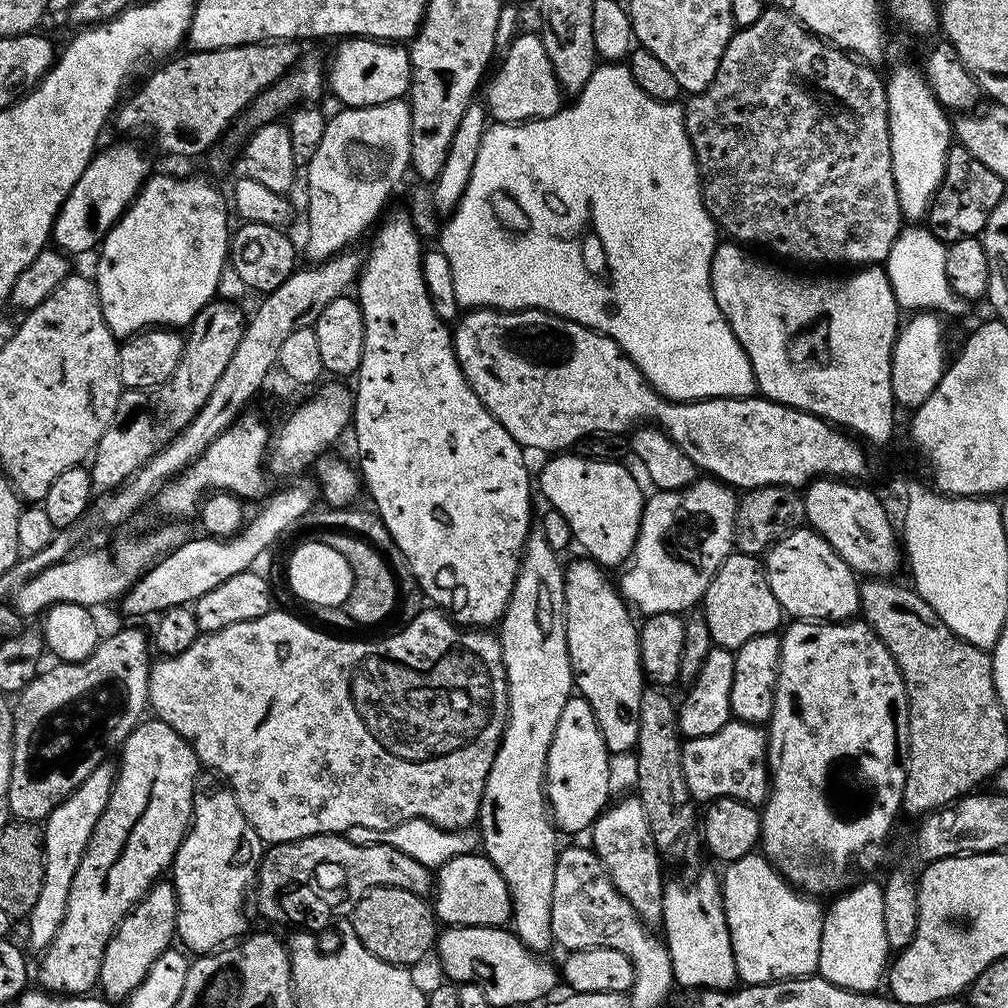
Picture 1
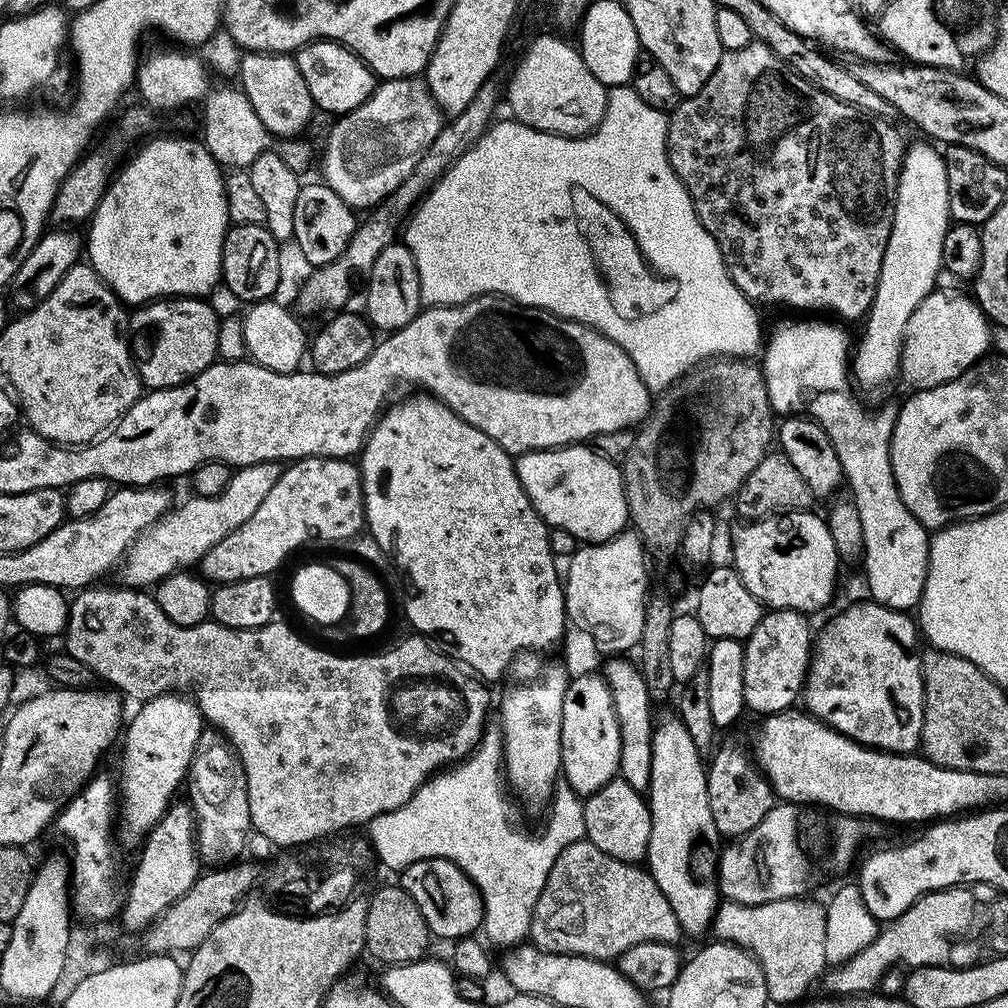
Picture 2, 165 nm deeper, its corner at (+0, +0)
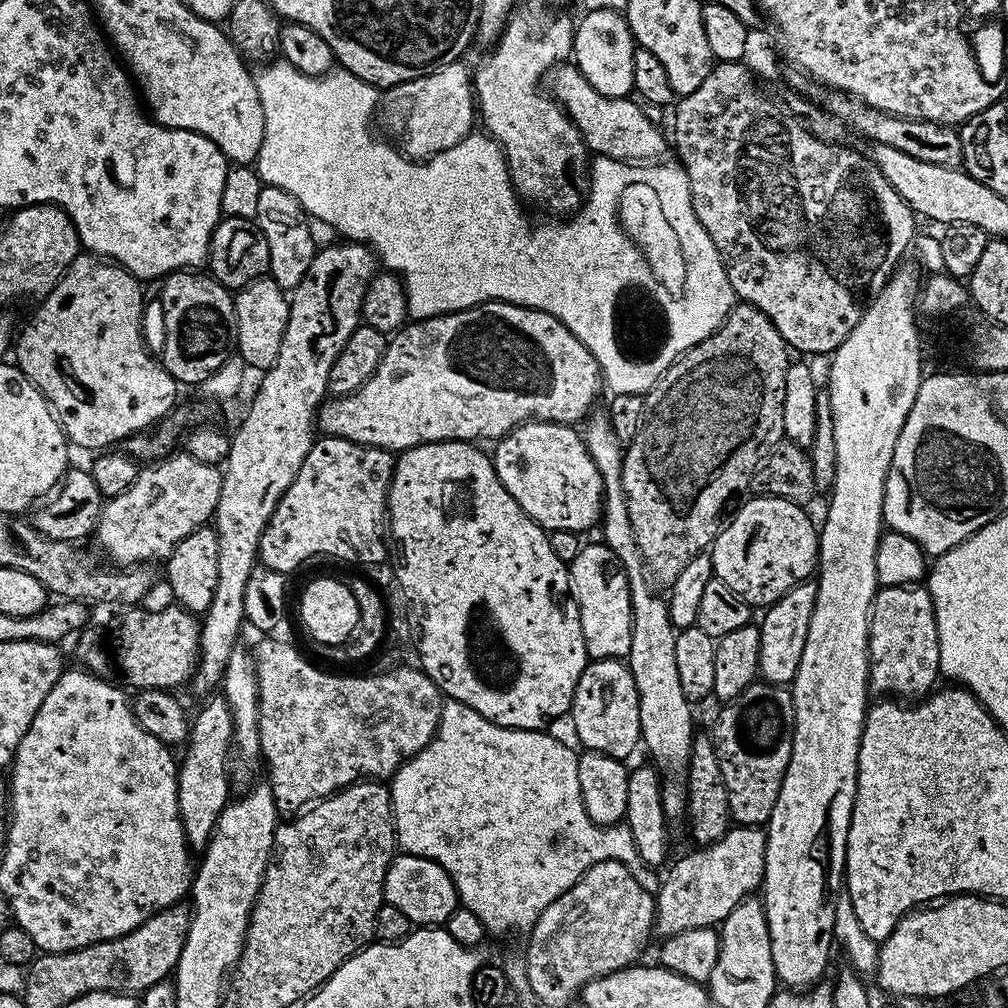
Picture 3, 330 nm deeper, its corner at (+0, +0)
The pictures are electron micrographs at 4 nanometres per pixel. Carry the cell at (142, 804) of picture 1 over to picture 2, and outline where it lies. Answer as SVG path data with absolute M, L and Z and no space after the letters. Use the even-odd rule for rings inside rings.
M161 694L158 698L153 700L145 700L139 705L140 708L136 712L136 717L132 721L129 719L127 721L126 727L122 732L122 744L124 740L124 761L120 764L120 780L118 776L118 836L125 840L128 844L139 845L141 841L147 837L148 831L161 820L166 814L166 810L174 803L177 799L176 791L181 791L182 785L185 783L188 768L192 765L192 760L196 756L196 747L198 746L198 738L204 733L206 727L206 721L202 713L200 712L200 707L196 704L195 699L189 698L184 694Z

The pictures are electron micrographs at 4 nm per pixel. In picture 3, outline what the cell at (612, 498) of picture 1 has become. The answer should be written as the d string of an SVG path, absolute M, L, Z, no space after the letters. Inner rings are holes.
M530 420L526 424L516 425L508 435L500 437L495 448L492 464L496 467L502 486L510 490L514 502L518 502L525 514L541 528L584 534L595 520L597 523L601 519L604 483L598 474L598 466L594 466L594 458L584 444L583 435L575 427L552 424L548 420Z

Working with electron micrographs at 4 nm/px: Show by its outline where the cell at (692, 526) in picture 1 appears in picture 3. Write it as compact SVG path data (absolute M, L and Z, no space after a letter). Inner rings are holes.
M603 542L585 543L570 566L570 596L580 617L586 650L592 660L627 657L632 641L632 599L628 576Z

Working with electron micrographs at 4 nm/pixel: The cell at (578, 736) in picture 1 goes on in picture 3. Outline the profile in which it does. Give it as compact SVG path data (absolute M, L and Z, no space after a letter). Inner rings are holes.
M623 659L592 660L587 664L583 674L578 678L578 686L574 690L571 720L577 738L584 743L583 747L587 751L610 754L616 760L627 761L629 759L628 755L635 750L636 744L638 748L641 743L640 715L638 714L638 686L634 682L632 671L628 669L628 665Z

